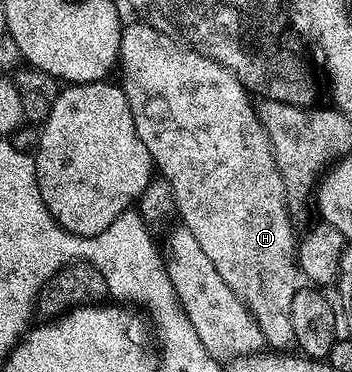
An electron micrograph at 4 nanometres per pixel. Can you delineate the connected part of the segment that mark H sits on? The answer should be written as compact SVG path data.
M145 22L137 23L127 23L123 27L118 56L120 72L122 70L120 87L134 115L136 134L140 138L140 142L144 142L153 167L157 171L159 168L162 171L159 173L169 180L174 191L174 207L177 215L179 217L182 215L181 223L192 234L192 238L196 238L196 242L200 242L200 250L204 250L204 254L208 254L208 259L212 262L212 266L216 266L220 278L224 278L224 282L228 282L230 289L242 299L243 304L252 313L254 321L260 326L260 330L264 334L266 344L274 350L289 349L286 347L291 347L294 344L292 298L298 293L300 287L296 236L294 240L294 228L290 225L292 217L290 209L286 207L284 182L280 178L280 170L274 161L274 151L270 148L270 139L258 117L255 101L248 95L246 87L224 66L220 66L220 62L216 62L207 56L201 56L199 52L193 52L186 45L175 42L171 36L166 36L160 30L156 30L151 24Z

